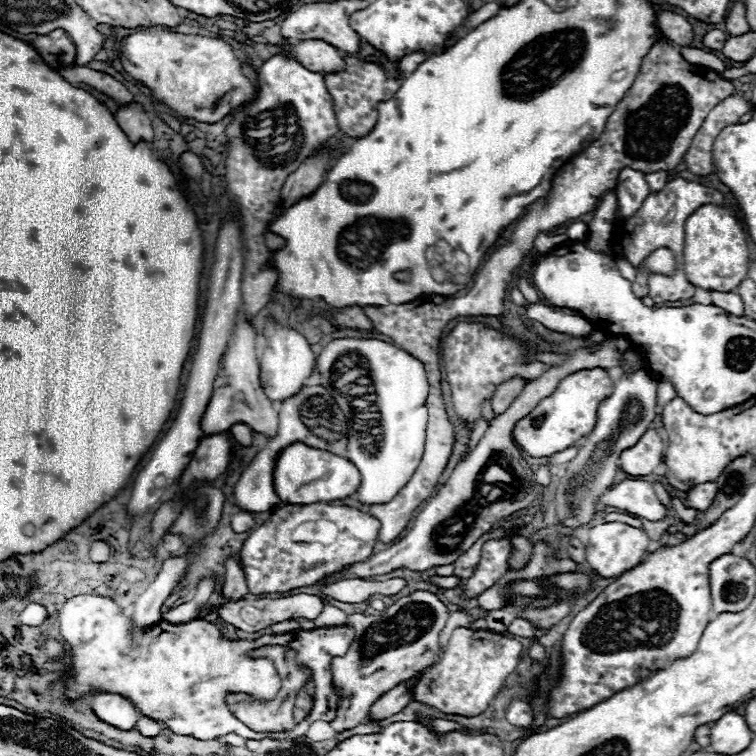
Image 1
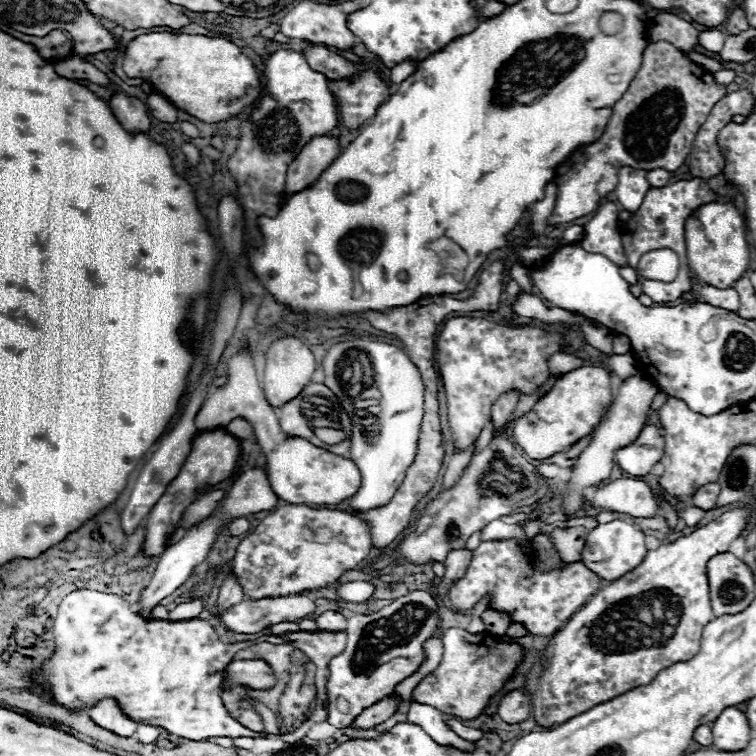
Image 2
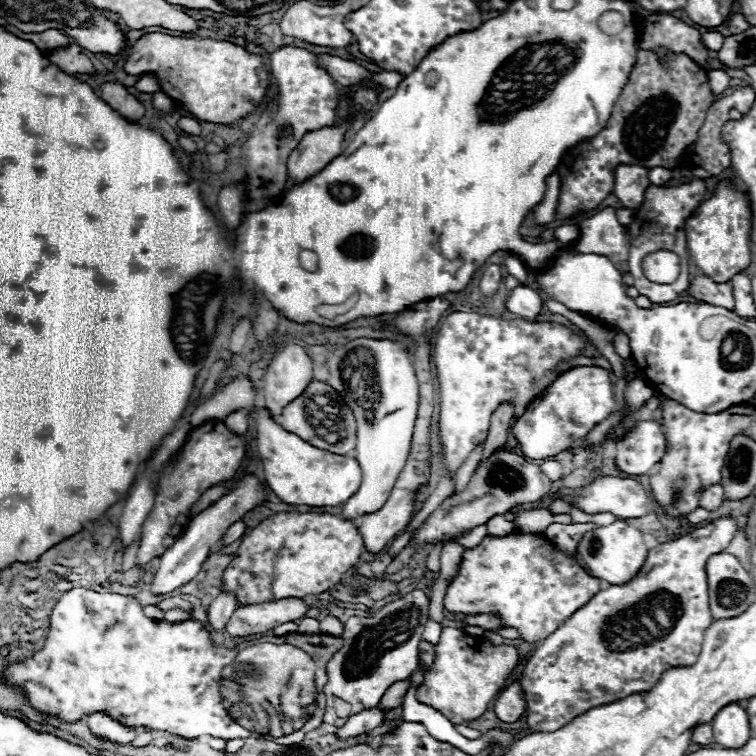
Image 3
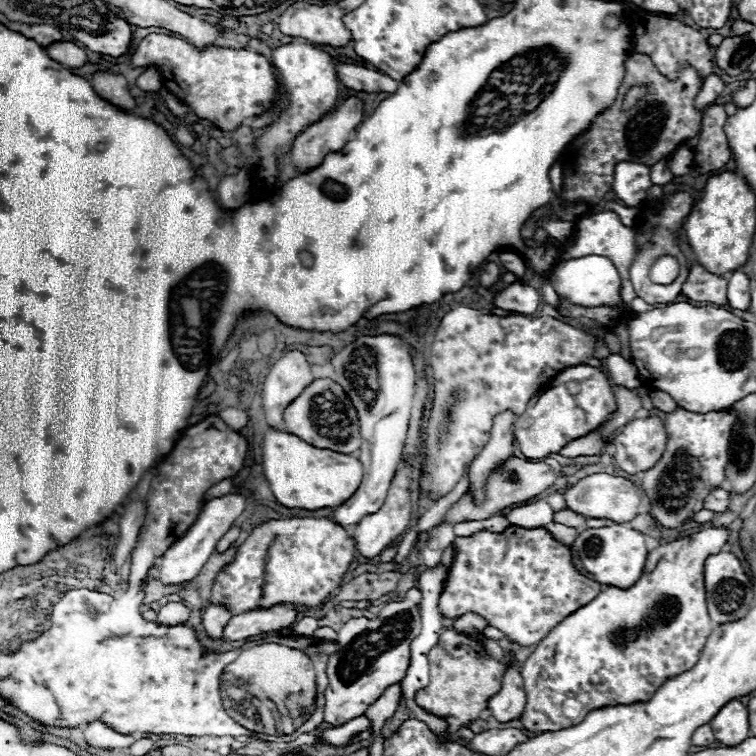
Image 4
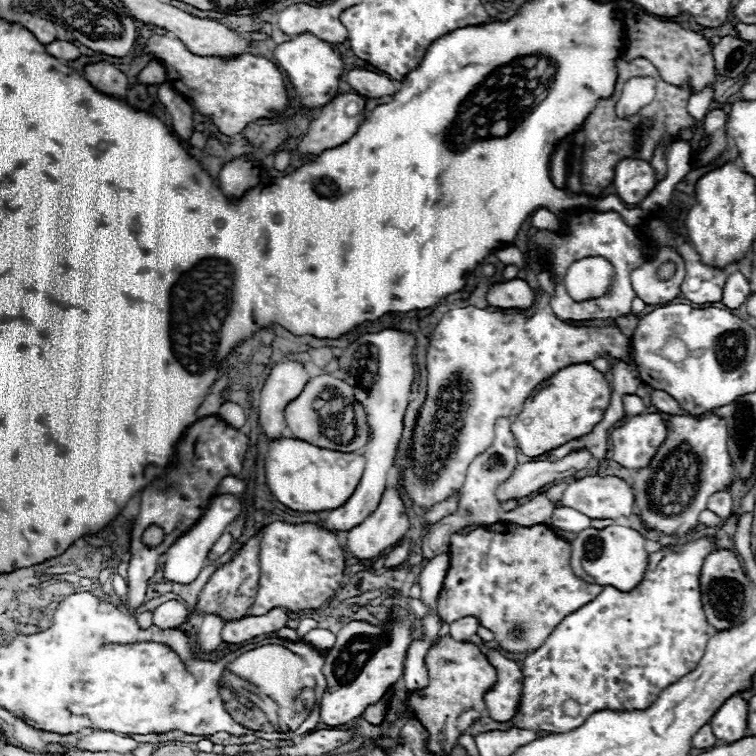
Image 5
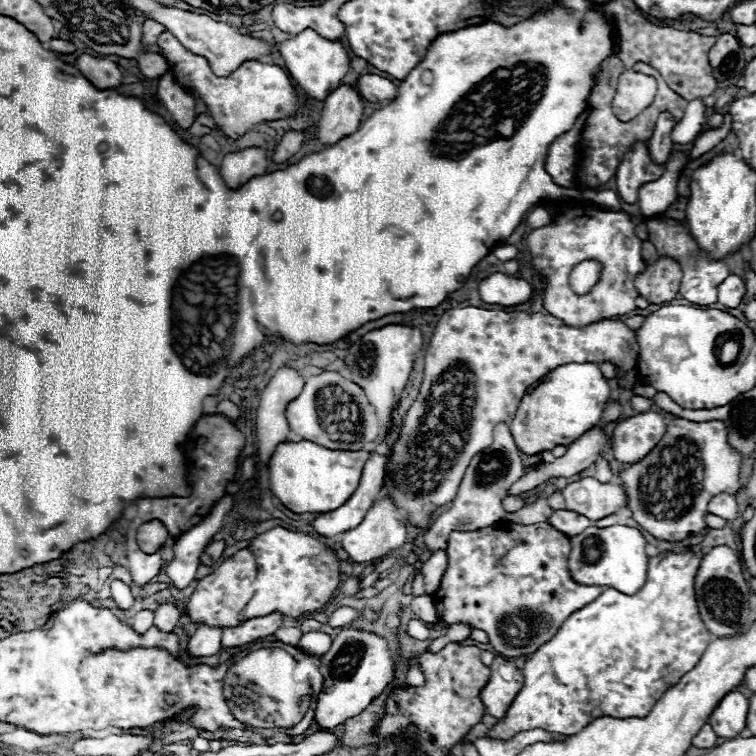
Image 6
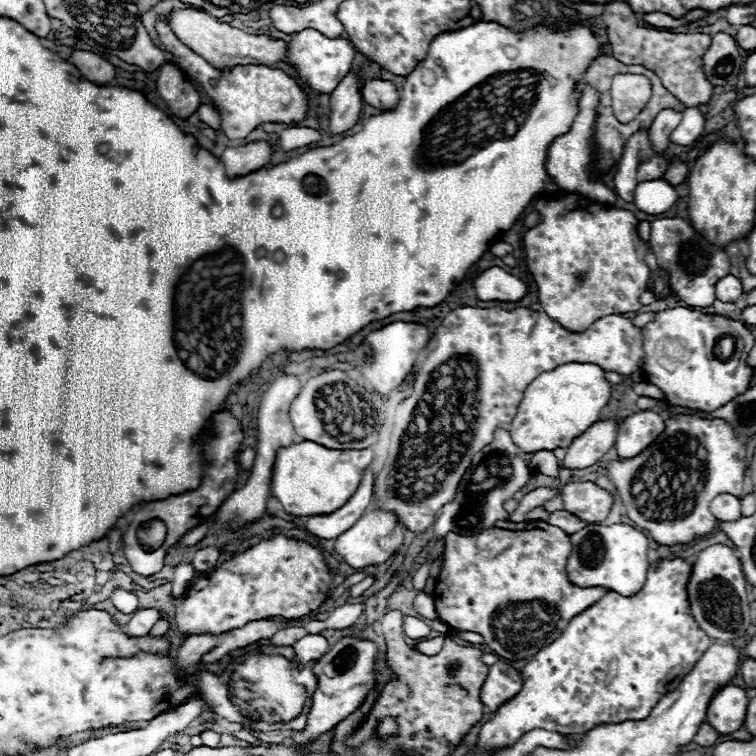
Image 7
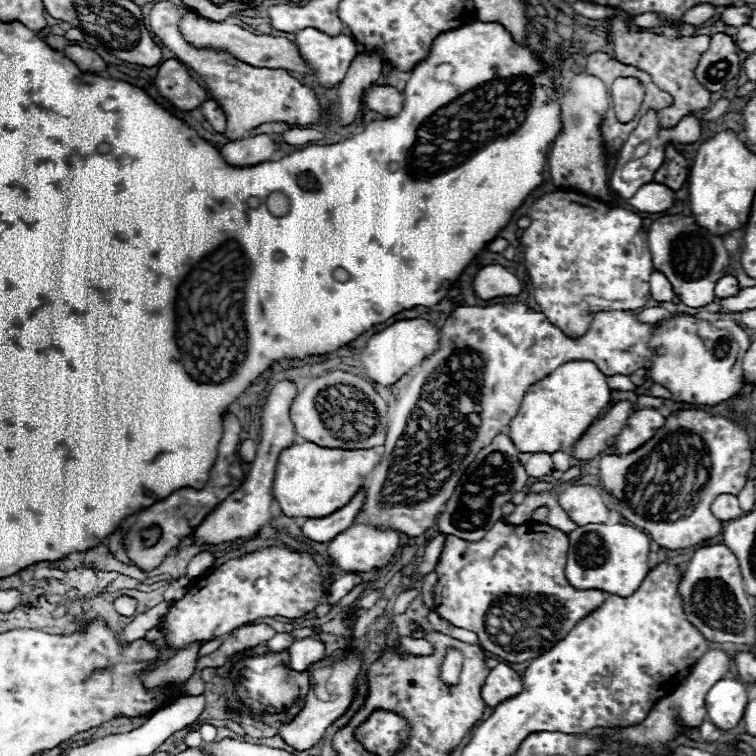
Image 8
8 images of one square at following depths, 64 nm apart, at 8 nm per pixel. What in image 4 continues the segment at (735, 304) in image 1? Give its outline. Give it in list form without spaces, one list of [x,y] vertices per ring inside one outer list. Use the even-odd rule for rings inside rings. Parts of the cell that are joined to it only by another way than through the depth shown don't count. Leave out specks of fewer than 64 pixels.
[[[700,264],[692,266],[690,276],[682,286],[682,294],[686,294],[690,300],[712,302],[718,306],[728,306],[726,290],[728,290],[728,280],[706,272]]]

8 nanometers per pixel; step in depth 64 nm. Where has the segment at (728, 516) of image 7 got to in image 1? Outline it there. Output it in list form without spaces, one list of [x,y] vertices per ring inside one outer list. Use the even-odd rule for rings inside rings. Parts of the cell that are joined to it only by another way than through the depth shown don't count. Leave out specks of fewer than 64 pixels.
[[[714,482],[698,484],[698,486],[694,486],[692,490],[688,490],[688,494],[686,494],[686,504],[688,504],[690,508],[696,508],[696,510],[704,512],[704,510],[712,504],[716,492],[718,492],[718,486],[716,486]]]

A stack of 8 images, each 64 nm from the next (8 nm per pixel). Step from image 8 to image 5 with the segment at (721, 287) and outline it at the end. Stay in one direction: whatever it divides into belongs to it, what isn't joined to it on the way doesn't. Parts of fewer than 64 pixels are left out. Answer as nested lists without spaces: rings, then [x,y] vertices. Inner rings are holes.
[[[732,272],[724,284],[722,304],[728,308],[740,308],[750,298],[750,282],[742,272]]]

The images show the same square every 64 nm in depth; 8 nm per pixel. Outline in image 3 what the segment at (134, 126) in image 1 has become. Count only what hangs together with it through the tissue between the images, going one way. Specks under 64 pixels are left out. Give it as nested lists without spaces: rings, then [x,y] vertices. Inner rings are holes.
[[[104,82],[100,90],[102,90],[100,98],[112,110],[116,110],[122,118],[126,118],[130,122],[140,122],[142,120],[144,106],[132,94],[128,94],[122,84],[118,84],[118,82]]]

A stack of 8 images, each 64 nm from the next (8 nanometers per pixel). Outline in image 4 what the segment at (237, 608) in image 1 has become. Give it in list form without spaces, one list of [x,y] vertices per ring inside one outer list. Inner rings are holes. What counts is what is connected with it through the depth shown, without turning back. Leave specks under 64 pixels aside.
[[[276,604],[270,608],[256,608],[232,616],[224,628],[224,640],[242,640],[270,630],[280,630],[290,626],[298,616],[296,606]]]

